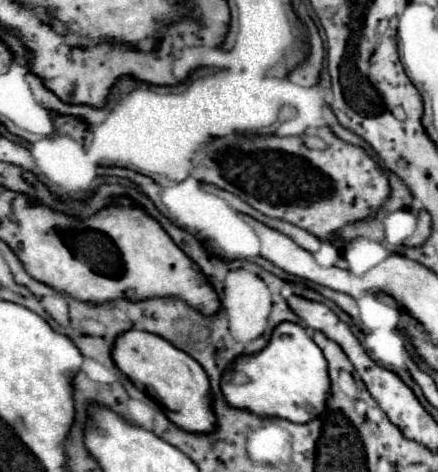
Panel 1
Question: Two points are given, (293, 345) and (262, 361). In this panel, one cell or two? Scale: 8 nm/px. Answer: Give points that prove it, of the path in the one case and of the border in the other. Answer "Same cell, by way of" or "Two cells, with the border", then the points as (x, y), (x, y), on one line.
Same cell, by way of (281, 359)

